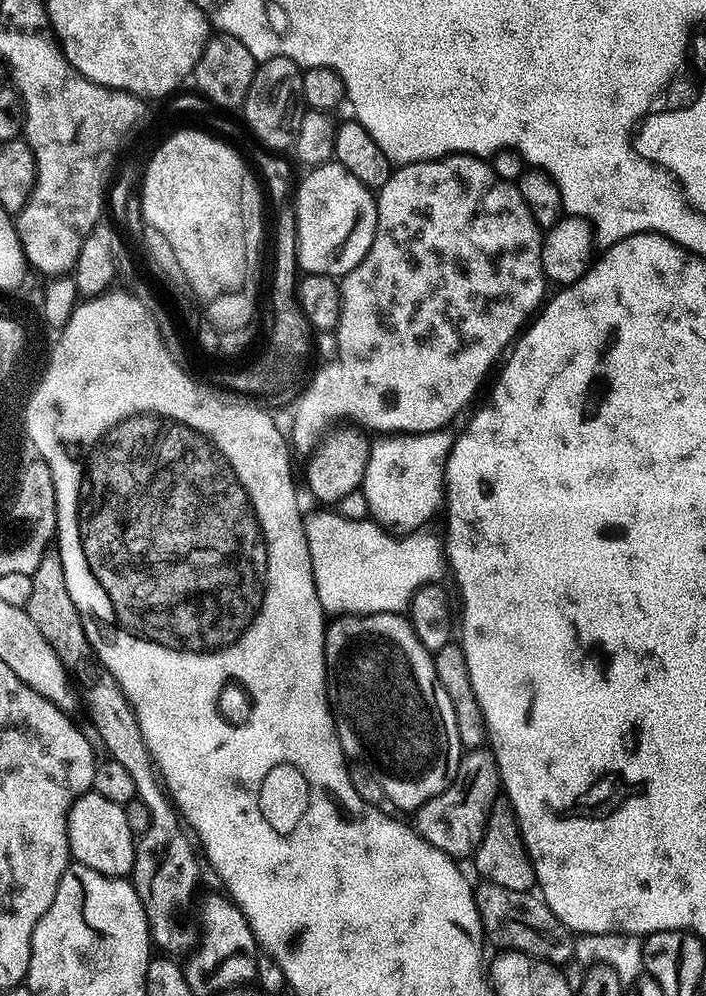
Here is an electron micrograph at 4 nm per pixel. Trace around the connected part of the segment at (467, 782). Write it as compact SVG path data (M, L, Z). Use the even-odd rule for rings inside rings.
M484 746L465 751L449 788L415 809L414 827L422 838L426 838L426 842L430 842L430 846L446 855L453 858L471 857L482 842L488 815L501 792L500 771L494 754Z

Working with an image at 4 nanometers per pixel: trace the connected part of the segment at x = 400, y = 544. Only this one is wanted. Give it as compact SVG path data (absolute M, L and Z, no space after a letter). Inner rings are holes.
M336 510L320 511L324 512L304 516L304 533L310 546L310 562L320 604L325 613L333 617L365 616L375 612L403 613L411 605L419 588L437 583L441 579L439 576L446 572L443 539L429 530L396 535L371 519L351 520L342 518Z

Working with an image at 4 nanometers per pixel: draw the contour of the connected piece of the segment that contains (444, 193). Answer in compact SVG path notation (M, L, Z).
M453 154L444 156L440 160L405 164L393 171L386 186L382 186L375 193L375 198L374 242L370 242L370 250L366 254L366 258L362 258L362 262L358 266L354 266L354 270L350 270L339 281L342 314L340 315L340 325L335 331L336 359L320 366L324 368L317 367L313 371L312 378L308 381L308 389L297 398L294 411L291 413L290 444L293 449L310 450L314 448L325 431L324 420L338 422L341 421L338 419L342 416L350 416L354 419L351 421L354 421L361 429L374 428L375 433L378 434L447 429L452 424L451 420L475 398L480 383L487 378L488 371L492 368L492 363L496 359L498 359L497 361L501 359L505 350L519 337L522 329L529 323L530 317L541 307L542 301L545 299L546 279L542 268L544 242L542 229L539 224L534 222L534 218L530 214L530 206L522 198L519 187L513 181L499 180L487 159L479 156Z

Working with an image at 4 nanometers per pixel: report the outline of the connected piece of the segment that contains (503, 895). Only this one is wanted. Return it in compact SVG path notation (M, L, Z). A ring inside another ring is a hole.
M485 880L479 881L473 892L479 920L491 945L494 943L495 947L504 950L524 952L528 956L550 961L557 966L562 966L564 962L573 959L575 943L573 935L563 930L560 921L539 895L509 890L506 886Z

